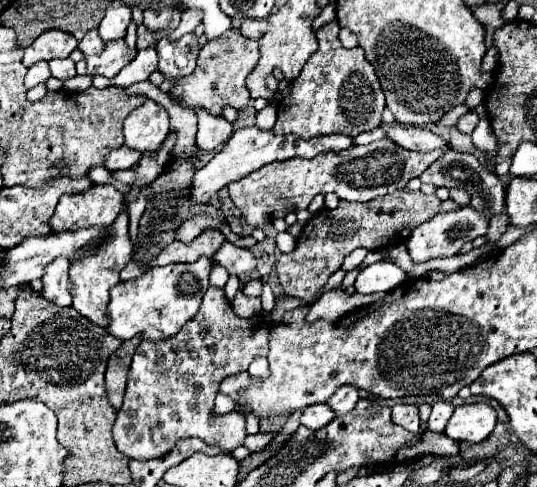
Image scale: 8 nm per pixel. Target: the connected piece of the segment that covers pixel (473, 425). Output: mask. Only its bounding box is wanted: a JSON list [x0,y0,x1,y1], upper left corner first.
[446,403,496,443]

